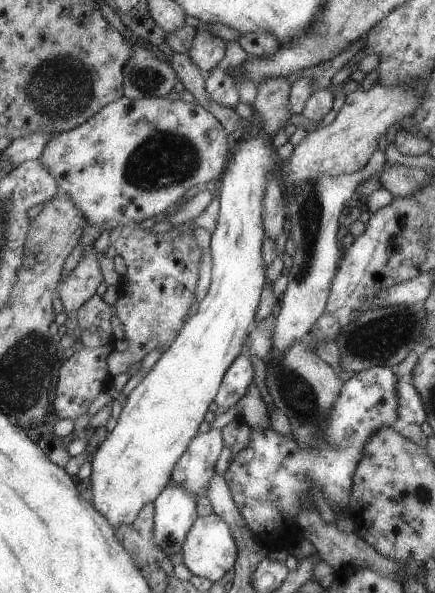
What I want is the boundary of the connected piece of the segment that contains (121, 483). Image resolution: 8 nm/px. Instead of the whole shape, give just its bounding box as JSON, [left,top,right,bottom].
[89,131,280,528]

